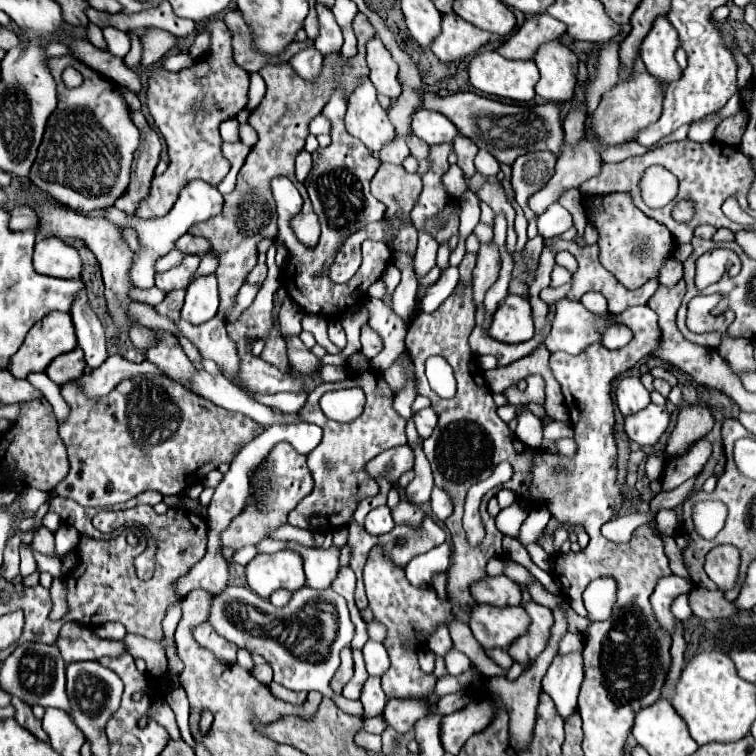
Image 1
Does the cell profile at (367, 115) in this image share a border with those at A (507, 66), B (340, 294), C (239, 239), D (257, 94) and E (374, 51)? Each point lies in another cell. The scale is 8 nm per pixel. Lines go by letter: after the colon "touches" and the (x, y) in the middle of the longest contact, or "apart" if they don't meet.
A: apart
B: touches (362, 142)
C: touches (359, 84)
D: apart
E: touches (372, 84)

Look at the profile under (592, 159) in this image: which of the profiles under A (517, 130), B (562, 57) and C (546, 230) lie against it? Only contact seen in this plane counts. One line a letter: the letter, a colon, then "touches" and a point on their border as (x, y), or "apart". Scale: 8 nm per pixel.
A: touches (560, 148)
B: apart
C: touches (548, 207)

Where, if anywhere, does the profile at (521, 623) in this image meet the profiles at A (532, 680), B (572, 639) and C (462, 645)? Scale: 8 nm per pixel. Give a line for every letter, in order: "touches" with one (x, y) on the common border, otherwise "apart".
A: apart
B: apart
C: touches (475, 637)

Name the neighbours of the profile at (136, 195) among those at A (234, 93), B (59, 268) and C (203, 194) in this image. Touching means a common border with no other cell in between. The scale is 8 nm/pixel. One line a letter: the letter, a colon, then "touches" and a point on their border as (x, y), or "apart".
A: touches (147, 195)
B: apart
C: touches (122, 211)

